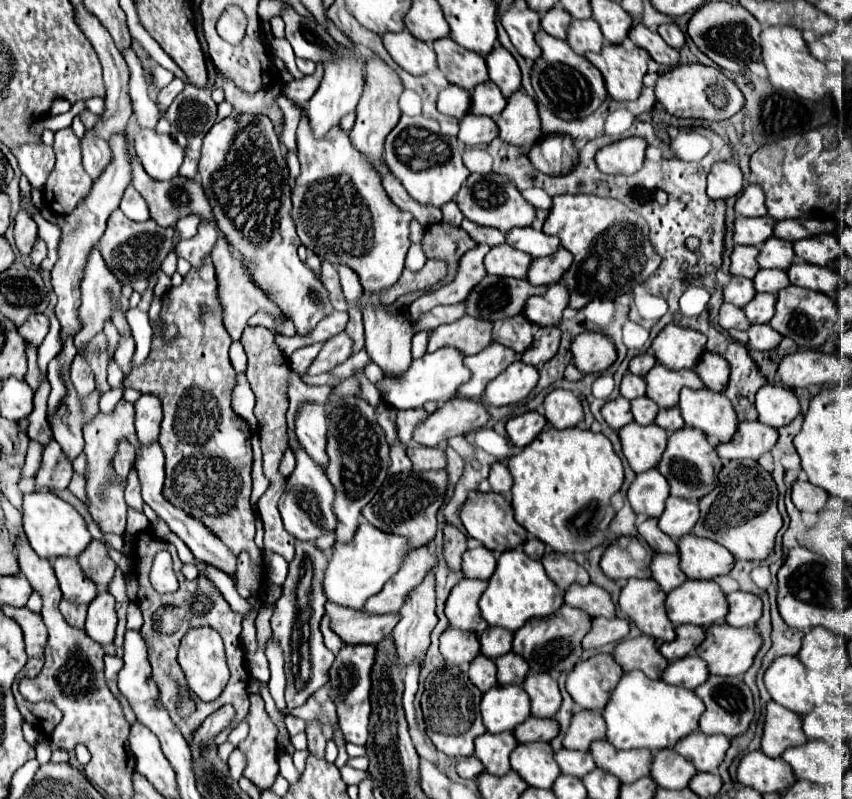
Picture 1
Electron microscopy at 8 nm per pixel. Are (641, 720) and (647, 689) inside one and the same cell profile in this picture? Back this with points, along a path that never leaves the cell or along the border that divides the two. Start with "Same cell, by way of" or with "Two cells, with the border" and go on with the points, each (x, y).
Same cell, by way of (642, 705)

